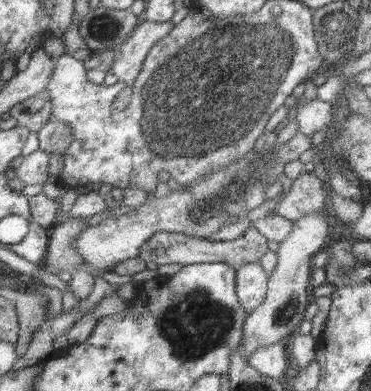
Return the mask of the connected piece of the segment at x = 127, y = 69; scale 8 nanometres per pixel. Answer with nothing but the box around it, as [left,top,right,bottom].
[111,21,174,84]

